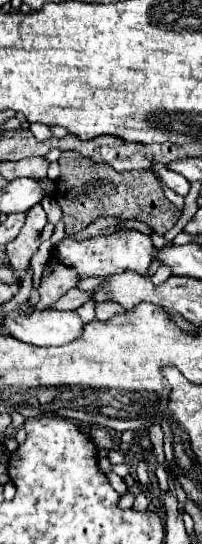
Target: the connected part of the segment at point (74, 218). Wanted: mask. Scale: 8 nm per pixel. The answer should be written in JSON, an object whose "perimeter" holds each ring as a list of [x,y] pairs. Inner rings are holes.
{"perimeter":[[[63,152],[59,162],[63,162],[61,166],[61,176],[57,180],[57,190],[55,190],[55,200],[63,210],[63,222],[65,222],[65,232],[67,236],[77,234],[79,230],[83,230],[85,226],[89,226],[91,222],[95,222],[99,216],[113,216],[113,218],[133,218],[133,220],[141,220],[147,226],[151,226],[159,236],[163,236],[167,230],[173,228],[173,224],[179,220],[181,210],[173,208],[173,204],[165,198],[159,180],[149,172],[149,170],[129,170],[129,172],[117,172],[113,170],[113,166],[109,164],[97,164],[93,160],[83,158],[77,152]]]}

